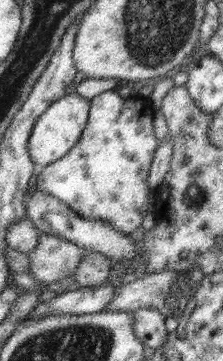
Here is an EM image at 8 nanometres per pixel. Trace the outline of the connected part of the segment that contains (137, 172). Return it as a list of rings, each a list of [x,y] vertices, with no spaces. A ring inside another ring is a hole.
[[[113,89],[95,95],[90,100],[88,120],[79,141],[61,159],[39,169],[36,189],[65,203],[71,211],[89,221],[103,221],[124,234],[137,231],[146,214],[152,211],[148,206],[152,191],[148,189],[146,180],[159,142],[153,131],[154,112],[155,107],[150,101],[138,94],[122,97]]]

